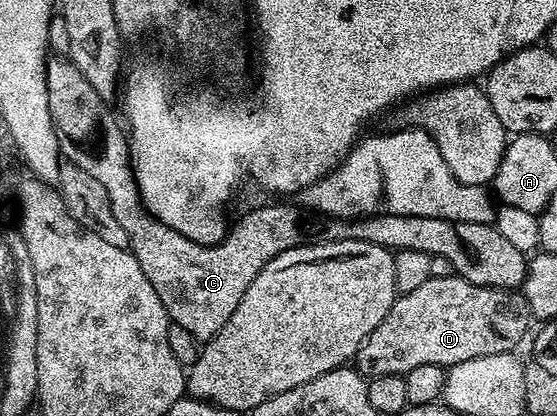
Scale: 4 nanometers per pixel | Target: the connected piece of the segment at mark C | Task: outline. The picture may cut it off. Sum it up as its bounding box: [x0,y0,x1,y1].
[46,55,527,342]

